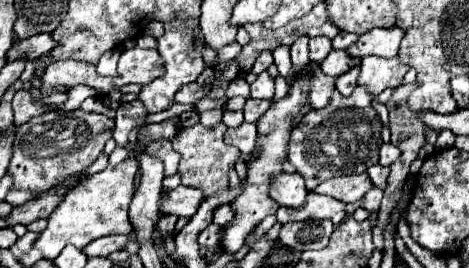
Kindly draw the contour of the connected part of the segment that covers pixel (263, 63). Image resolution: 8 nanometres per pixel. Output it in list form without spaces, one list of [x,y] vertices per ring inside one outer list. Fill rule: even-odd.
[[[262,52],[260,56],[258,56],[258,60],[256,60],[256,64],[254,64],[254,68],[250,70],[250,72],[244,72],[241,76],[246,76],[247,74],[260,74],[260,72],[264,72],[264,70],[268,70],[270,66],[274,64],[274,60],[272,60],[272,54],[270,52]]]

